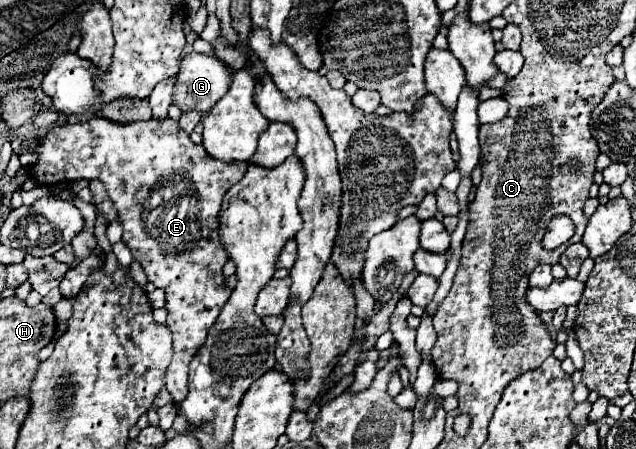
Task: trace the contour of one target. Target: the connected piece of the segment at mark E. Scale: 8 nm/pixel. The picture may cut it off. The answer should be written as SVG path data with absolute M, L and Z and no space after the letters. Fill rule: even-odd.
M94 116L86 122L64 122L64 124L56 124L52 126L42 138L38 138L38 144L34 146L32 150L38 160L34 164L30 164L30 176L34 178L34 182L38 186L44 186L44 188L52 188L52 186L58 186L58 184L70 184L74 182L76 178L84 178L84 180L100 180L106 188L106 194L110 198L110 202L116 206L118 210L118 220L124 228L124 234L122 234L122 242L130 248L132 252L132 258L136 262L142 264L148 280L156 286L156 288L162 288L166 292L166 310L168 310L168 320L166 320L166 326L172 330L172 336L174 336L174 354L172 354L172 360L170 360L170 366L166 370L166 376L164 376L164 384L166 384L166 390L172 394L174 402L182 402L182 398L186 396L186 390L188 390L188 364L190 364L190 358L194 354L194 350L198 350L198 346L202 346L202 342L206 340L206 334L210 330L210 326L216 322L226 298L230 296L230 292L226 292L226 288L222 288L224 284L224 278L222 278L222 266L226 264L226 252L222 250L222 244L218 242L218 212L220 212L220 206L222 206L222 198L224 194L228 192L228 188L232 184L236 184L238 180L242 180L242 176L246 174L248 170L248 162L222 162L222 160L216 160L212 158L204 146L196 146L186 132L182 132L182 128L178 126L178 122L170 120L170 118L164 118L164 122L154 122L154 120L146 120L146 122L128 122L128 124L120 124L120 122L114 122L114 120L108 120L104 116ZM156 184L164 184L164 202L146 202L146 198L150 198L150 192ZM156 206L160 206L160 212L152 212Z

